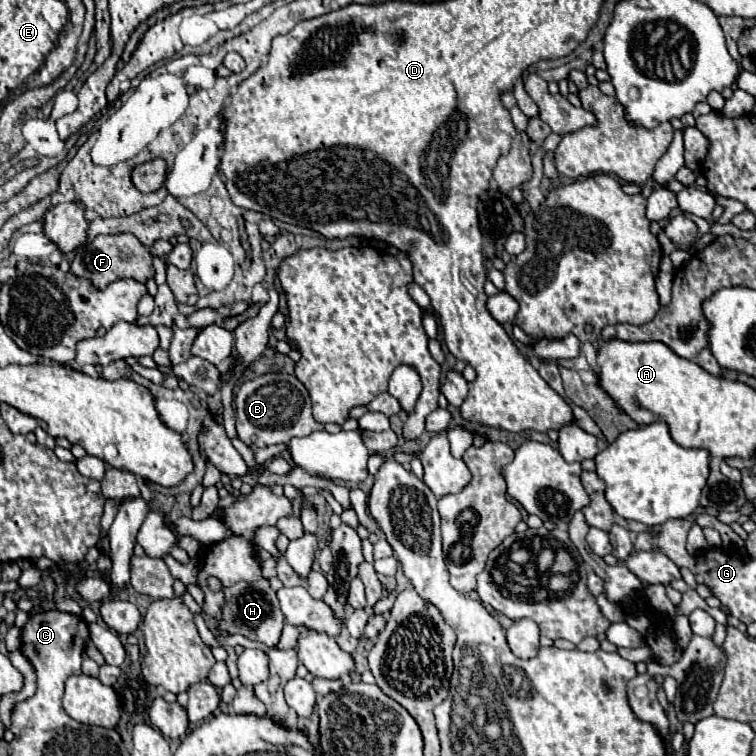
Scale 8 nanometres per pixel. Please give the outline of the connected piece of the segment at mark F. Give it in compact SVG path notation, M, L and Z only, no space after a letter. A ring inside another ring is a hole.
M118 233L118 235L98 235L92 243L80 245L74 251L72 273L88 279L90 283L94 283L94 287L104 289L106 285L118 279L134 279L138 283L146 283L150 277L154 277L154 267L152 255L132 233Z

